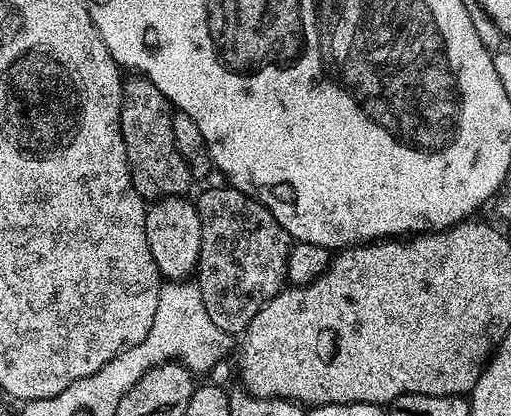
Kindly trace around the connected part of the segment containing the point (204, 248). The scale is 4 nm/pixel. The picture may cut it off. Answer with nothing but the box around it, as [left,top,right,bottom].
[195,189,291,336]

